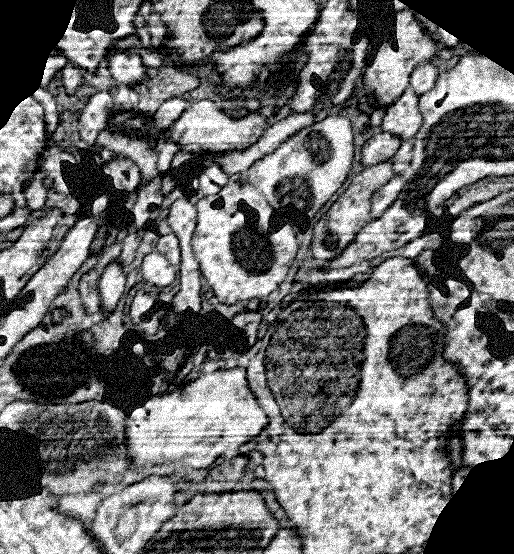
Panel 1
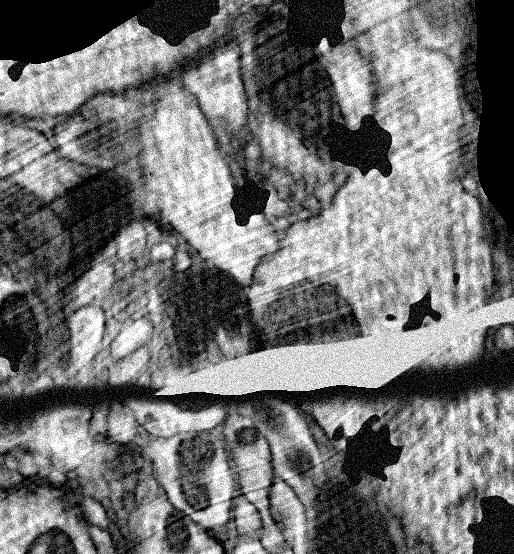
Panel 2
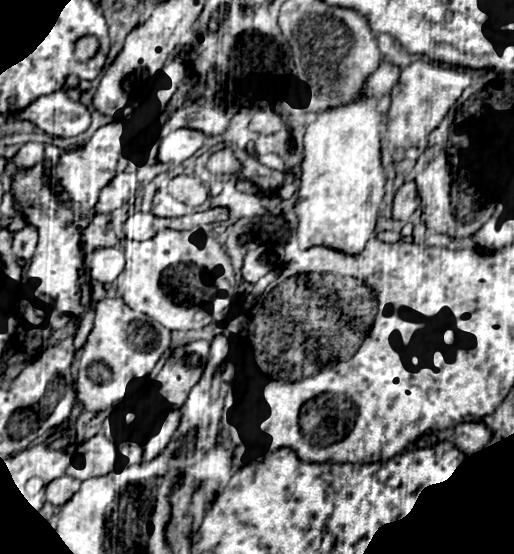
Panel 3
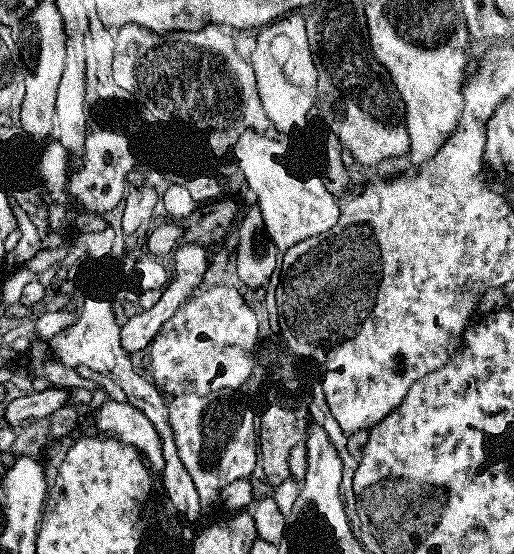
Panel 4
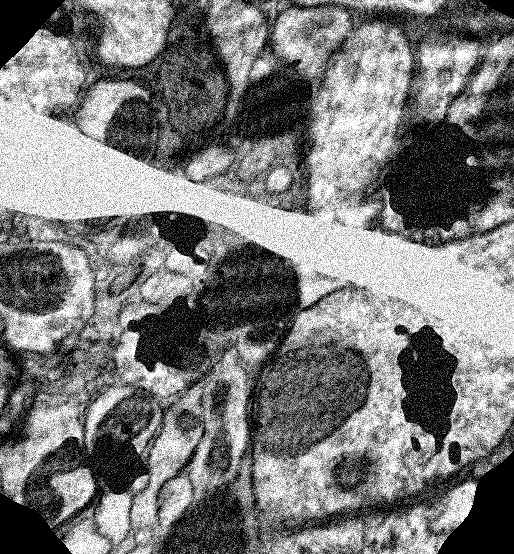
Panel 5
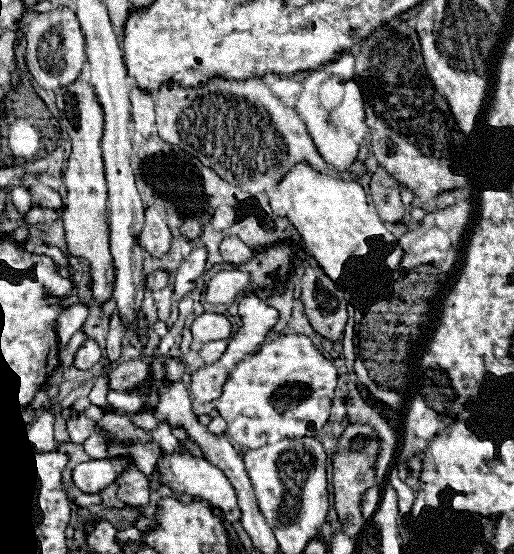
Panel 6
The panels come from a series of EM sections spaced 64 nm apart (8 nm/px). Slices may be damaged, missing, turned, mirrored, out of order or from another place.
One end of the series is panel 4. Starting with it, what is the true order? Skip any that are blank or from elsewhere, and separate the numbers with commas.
4, 6, 1, 3, 2, 5

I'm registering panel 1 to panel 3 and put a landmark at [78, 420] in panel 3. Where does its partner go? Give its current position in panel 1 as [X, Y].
[359, 112]

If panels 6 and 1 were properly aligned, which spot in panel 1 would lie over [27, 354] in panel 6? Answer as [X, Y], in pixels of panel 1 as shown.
[18, 147]

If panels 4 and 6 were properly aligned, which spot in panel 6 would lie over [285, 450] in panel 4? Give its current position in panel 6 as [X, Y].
[360, 491]

